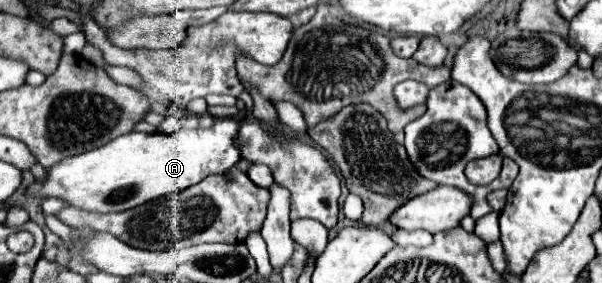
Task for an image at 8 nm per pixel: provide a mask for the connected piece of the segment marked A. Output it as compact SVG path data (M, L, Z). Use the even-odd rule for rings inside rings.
M216 119L208 129L180 129L174 135L166 133L126 133L106 143L104 147L66 157L52 169L48 169L46 181L36 181L30 187L30 195L60 197L62 201L96 213L126 211L146 201L178 193L196 185L208 175L228 171L240 161L240 149L236 145L240 121Z

